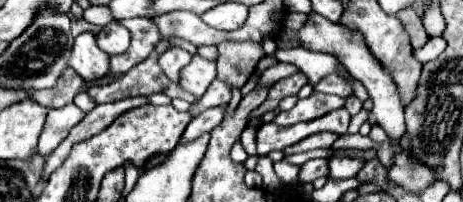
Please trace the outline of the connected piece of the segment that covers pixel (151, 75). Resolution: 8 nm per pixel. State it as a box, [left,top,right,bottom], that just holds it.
[89,38,195,104]

